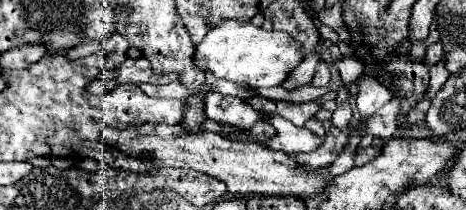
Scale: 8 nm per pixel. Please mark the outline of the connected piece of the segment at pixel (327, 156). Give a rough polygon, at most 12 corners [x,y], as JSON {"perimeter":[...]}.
{"perimeter":[[347,131],[325,135],[321,147],[297,153],[305,165],[331,165],[349,141]]}

